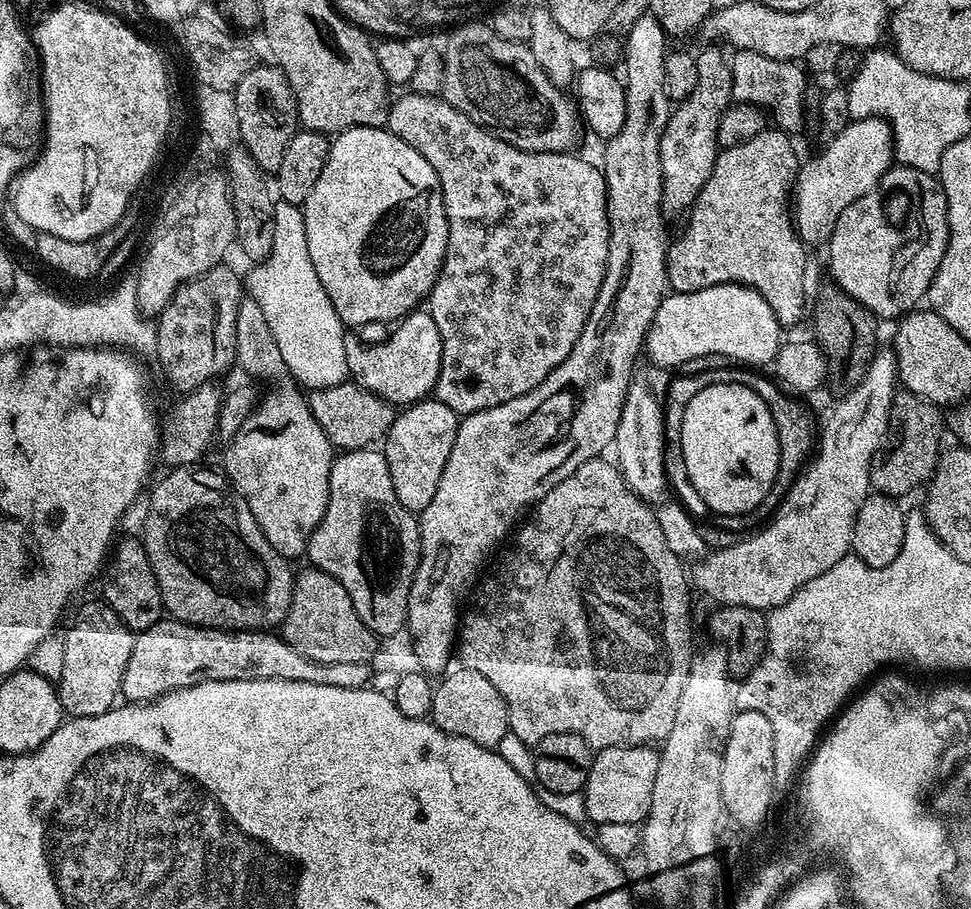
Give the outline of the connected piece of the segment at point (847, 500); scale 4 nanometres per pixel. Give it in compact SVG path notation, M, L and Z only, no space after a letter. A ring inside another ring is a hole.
M877 351L868 363L864 377L848 391L852 392L841 398L840 405L833 410L832 417L828 420L828 425L825 428L823 425L818 436L818 447L810 463L793 481L771 519L759 530L737 539L740 540L737 544L728 544L717 552L709 551L703 558L695 561L695 591L697 588L698 591L705 592L710 599L717 600L715 603L720 606L729 604L771 610L782 606L802 585L818 578L818 574L830 570L830 566L849 555L854 518L858 514L858 506L862 506L862 502L870 495L870 466L885 443L888 415L898 391L895 355L891 351Z

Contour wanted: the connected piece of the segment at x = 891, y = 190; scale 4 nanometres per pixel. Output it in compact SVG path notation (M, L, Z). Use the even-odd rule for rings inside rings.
M893 166L888 169L886 174L882 174L882 178L872 189L866 194L862 194L862 198L858 198L854 202L850 202L850 206L846 206L846 210L842 210L842 214L838 218L838 222L832 227L832 235L826 241L826 249L828 248L828 268L832 271L831 279L836 287L840 288L850 298L854 298L867 312L871 312L873 317L879 318L881 321L903 318L917 307L916 304L925 299L928 294L928 287L932 285L932 275L938 270L938 266L942 262L942 254L946 254L946 246L948 245L948 207L946 206L946 194L940 188L939 179L931 172L923 172L917 168L906 168L903 166Z

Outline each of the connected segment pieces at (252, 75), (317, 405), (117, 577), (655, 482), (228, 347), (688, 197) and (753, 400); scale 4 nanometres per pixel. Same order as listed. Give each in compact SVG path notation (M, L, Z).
M254 66L246 74L246 78L238 82L234 91L244 147L261 172L275 174L278 166L282 166L282 154L286 154L286 146L290 146L290 138L294 138L300 124L294 90L290 90L290 82L279 68Z
M355 382L317 388L307 393L306 399L314 418L318 418L318 426L326 430L326 438L330 438L333 449L336 450L366 448L383 441L398 415L393 405L379 400L373 392L358 386Z
M132 536L125 540L117 539L110 552L110 567L107 569L108 581L104 584L103 599L122 618L124 625L134 634L145 632L154 626L165 615L162 594L158 590L158 578L154 578L154 570L150 566L150 558L146 554L143 543Z
M634 382L628 387L628 393L622 406L622 418L614 441L615 463L618 465L624 483L631 488L635 496L645 502L659 501L666 492L664 475L664 413L659 399L652 397L646 385Z
M219 263L205 276L183 284L160 312L156 360L180 394L213 383L217 379L215 376L222 375L228 367L236 364L238 306L245 299L246 288L241 273L239 276L228 267L227 263Z
M704 46L701 52L695 53L698 66L698 82L685 100L675 105L672 117L662 124L660 133L660 161L662 162L662 198L660 210L665 217L683 217L698 198L710 170L718 155L718 122L722 114L733 103L732 98L732 65L729 57L724 56L723 47Z
M711 384L706 390L698 390L682 414L680 427L680 457L686 462L686 474L692 488L700 495L705 509L716 516L744 516L754 510L770 494L770 486L776 484L780 465L780 443L770 418L770 410L754 390L741 384Z

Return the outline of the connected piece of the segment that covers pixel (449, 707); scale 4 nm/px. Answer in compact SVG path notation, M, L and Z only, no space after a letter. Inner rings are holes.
M463 666L457 669L457 672L449 671L443 677L445 680L435 685L430 713L432 723L446 734L470 738L470 742L478 742L483 748L499 749L502 738L509 731L508 707L502 694L498 694L497 688L483 674L478 674L478 670Z

